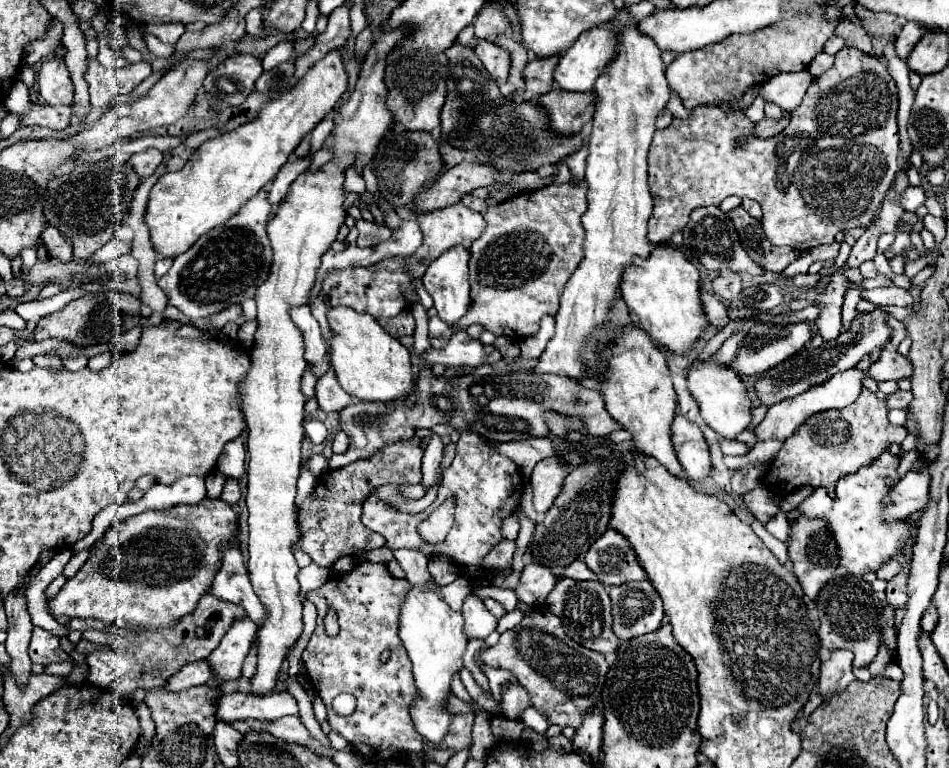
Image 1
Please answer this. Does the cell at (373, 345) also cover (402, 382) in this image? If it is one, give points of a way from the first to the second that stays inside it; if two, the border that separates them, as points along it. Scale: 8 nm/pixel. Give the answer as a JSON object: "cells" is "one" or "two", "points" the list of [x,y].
{"cells":"one","points":[[391,374]]}

